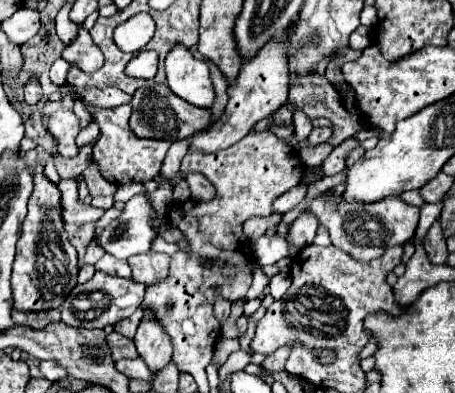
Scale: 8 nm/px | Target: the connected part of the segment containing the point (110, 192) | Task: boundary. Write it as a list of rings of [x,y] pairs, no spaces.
[[[90,162],[90,166],[82,172],[82,176],[84,176],[86,184],[88,184],[88,190],[90,190],[90,196],[92,196],[92,198],[94,198],[94,196],[114,196],[116,190],[118,190],[118,186],[106,182],[106,180],[100,176],[100,172],[98,172],[98,168],[96,168],[94,162]]]

